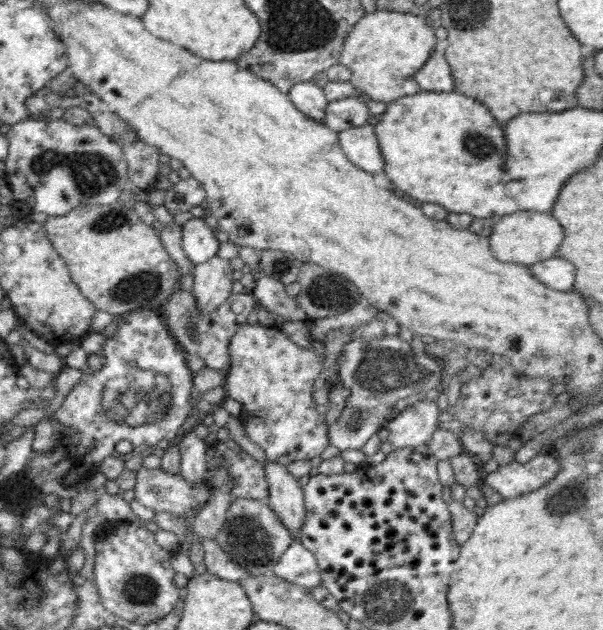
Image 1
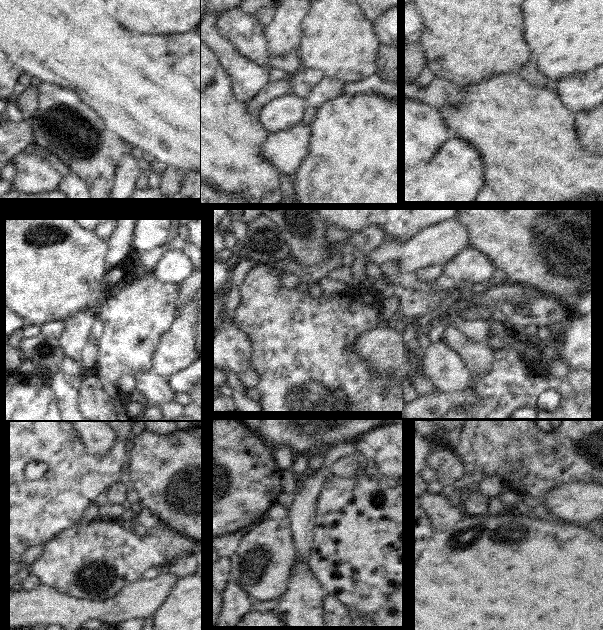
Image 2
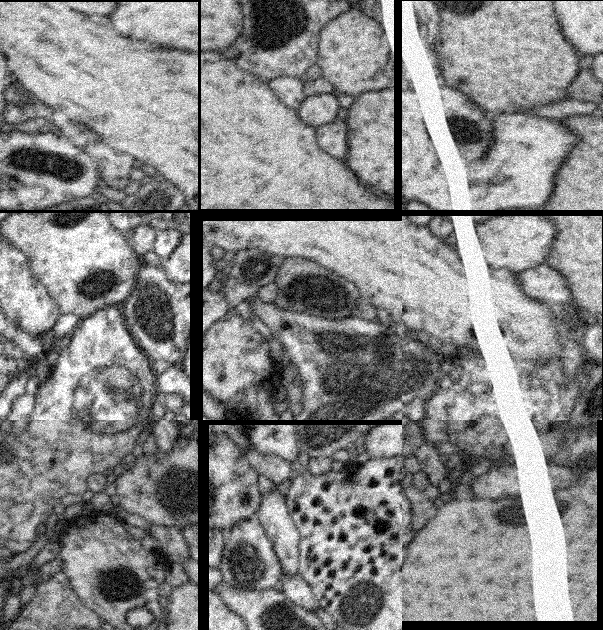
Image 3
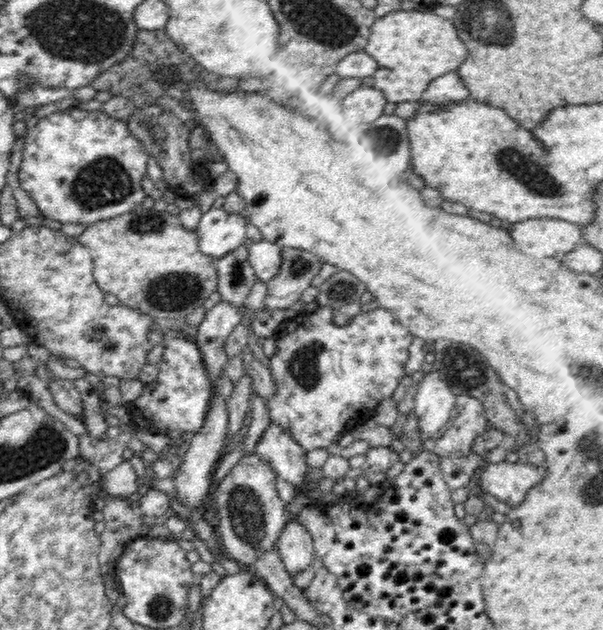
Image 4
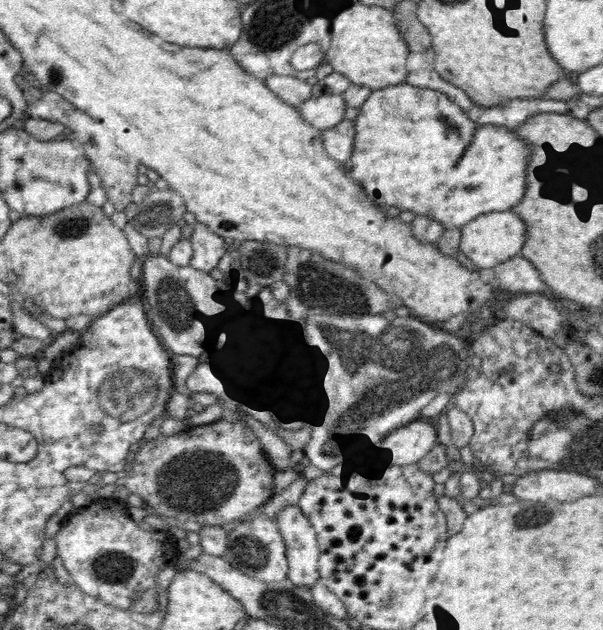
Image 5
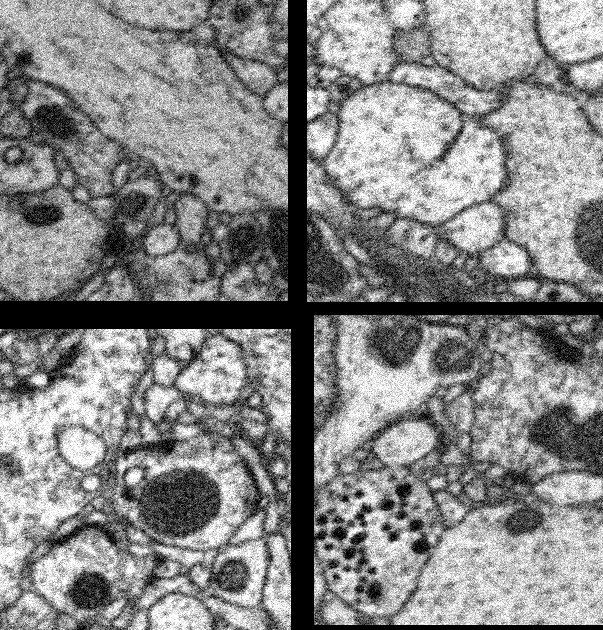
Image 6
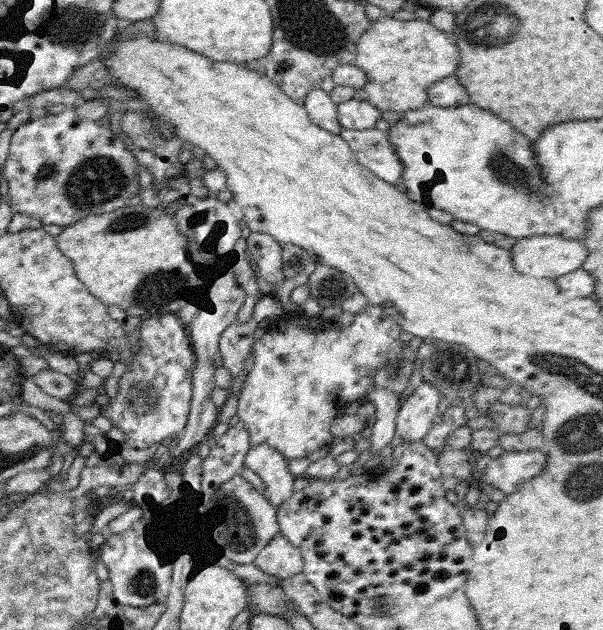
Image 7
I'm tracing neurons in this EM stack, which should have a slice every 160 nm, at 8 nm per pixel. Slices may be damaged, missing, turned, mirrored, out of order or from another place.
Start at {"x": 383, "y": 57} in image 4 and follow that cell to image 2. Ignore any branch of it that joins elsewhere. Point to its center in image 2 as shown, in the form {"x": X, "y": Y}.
{"x": 336, "y": 38}

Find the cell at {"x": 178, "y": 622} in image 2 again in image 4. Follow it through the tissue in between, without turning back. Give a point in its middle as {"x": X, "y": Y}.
{"x": 239, "y": 610}

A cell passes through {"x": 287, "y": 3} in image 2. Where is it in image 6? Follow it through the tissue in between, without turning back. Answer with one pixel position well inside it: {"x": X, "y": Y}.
{"x": 311, "y": 8}

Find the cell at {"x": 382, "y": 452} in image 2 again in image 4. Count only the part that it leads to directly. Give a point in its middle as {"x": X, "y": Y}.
{"x": 433, "y": 403}

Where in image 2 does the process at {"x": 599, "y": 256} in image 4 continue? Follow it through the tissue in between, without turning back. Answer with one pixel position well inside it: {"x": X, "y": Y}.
{"x": 471, "y": 265}

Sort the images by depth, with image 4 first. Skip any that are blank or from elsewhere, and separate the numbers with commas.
4, 7, 1, 3, 5, 6, 2

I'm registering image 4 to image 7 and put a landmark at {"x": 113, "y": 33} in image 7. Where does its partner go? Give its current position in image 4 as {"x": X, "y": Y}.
{"x": 119, "y": 38}

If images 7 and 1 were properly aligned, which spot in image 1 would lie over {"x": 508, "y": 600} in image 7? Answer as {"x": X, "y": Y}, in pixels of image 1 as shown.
{"x": 498, "y": 604}

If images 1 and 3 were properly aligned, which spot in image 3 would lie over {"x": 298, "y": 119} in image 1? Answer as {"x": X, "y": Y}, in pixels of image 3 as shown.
{"x": 286, "y": 114}

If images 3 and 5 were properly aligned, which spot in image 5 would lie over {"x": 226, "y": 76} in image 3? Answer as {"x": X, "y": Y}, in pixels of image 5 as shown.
{"x": 239, "y": 80}

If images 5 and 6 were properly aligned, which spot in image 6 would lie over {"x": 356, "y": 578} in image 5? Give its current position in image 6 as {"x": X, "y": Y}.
{"x": 360, "y": 570}

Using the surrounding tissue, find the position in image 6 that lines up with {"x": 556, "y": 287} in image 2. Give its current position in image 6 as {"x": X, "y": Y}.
{"x": 573, "y": 276}

